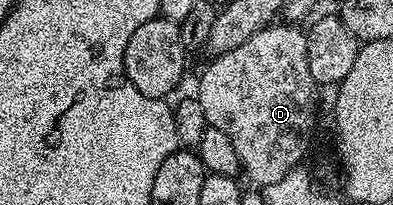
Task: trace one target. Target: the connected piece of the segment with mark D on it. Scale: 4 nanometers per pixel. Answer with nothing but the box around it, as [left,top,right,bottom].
[195,25,319,189]

